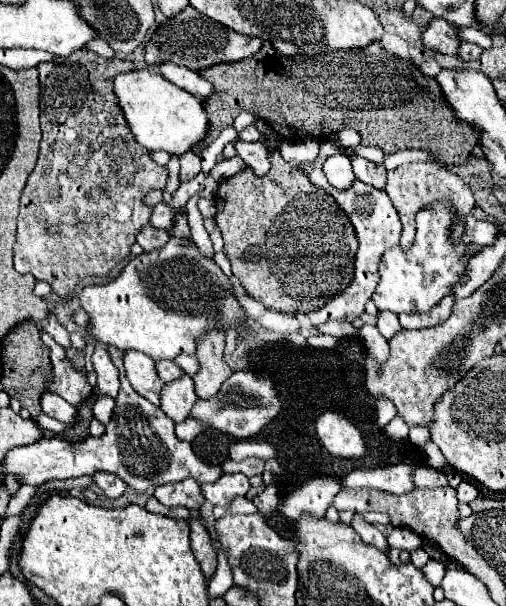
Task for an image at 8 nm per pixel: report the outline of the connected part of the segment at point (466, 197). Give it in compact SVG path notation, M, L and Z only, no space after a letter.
M411 162L411 164L403 164L403 166L397 166L395 170L387 172L385 192L391 198L391 204L395 206L397 214L399 214L399 218L403 222L401 248L409 248L413 244L413 238L415 238L415 214L419 212L419 208L425 208L427 204L431 204L431 200L449 198L455 204L455 208L459 210L459 216L465 216L475 206L475 200L473 200L473 194L469 190L469 186L459 176L451 174L447 168L441 168L441 166L433 164L433 162Z

